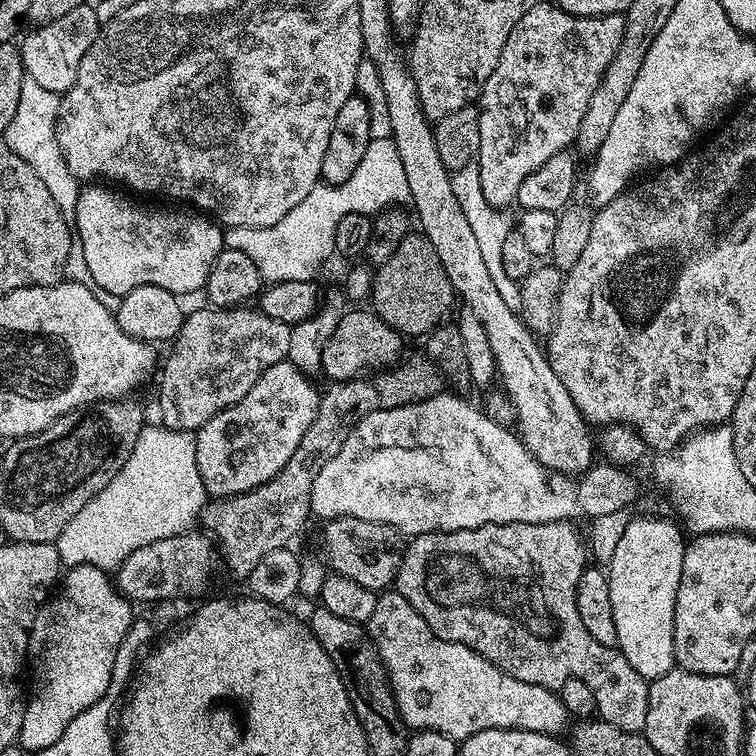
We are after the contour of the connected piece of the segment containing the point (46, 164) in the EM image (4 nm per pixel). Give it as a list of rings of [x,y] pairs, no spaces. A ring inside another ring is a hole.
[[[25,75],[22,82],[22,99],[18,102],[18,110],[14,114],[10,126],[2,133],[2,138],[42,178],[46,190],[54,197],[54,203],[57,204],[58,210],[62,210],[62,218],[69,222],[76,219],[76,207],[82,187],[81,181],[76,179],[74,174],[70,174],[70,166],[66,166],[66,158],[62,158],[62,150],[58,146],[56,137],[56,119],[60,109],[60,96],[57,93],[46,90],[39,85],[34,78]]]

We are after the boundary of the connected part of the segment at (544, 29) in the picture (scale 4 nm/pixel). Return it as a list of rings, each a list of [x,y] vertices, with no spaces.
[[[538,2],[522,14],[518,26],[510,30],[510,38],[506,38],[506,46],[502,46],[502,58],[498,58],[498,66],[494,66],[490,78],[486,78],[478,101],[478,167],[486,202],[495,208],[507,209],[507,204],[511,205],[516,199],[518,186],[522,186],[542,162],[575,145],[578,126],[582,126],[590,98],[594,98],[594,90],[598,90],[598,82],[602,82],[602,74],[606,74],[606,66],[610,66],[610,58],[618,54],[623,37],[623,15],[580,17],[563,12],[552,2]]]

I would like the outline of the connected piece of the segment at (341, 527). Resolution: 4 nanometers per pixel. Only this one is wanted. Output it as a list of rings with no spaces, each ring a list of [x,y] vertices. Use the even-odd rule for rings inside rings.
[[[338,518],[329,520],[324,527],[323,559],[332,572],[346,578],[354,578],[362,586],[373,590],[384,590],[396,579],[400,560],[404,557],[406,540],[402,533],[388,524],[366,522],[362,518]]]

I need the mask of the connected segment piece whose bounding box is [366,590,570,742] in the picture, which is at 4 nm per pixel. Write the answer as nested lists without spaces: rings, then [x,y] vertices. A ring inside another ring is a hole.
[[[384,590],[377,595],[374,614],[370,614],[366,627],[368,637],[380,655],[380,662],[388,671],[388,685],[392,688],[398,714],[402,714],[409,729],[422,732],[434,730],[459,742],[482,730],[495,728],[517,728],[559,737],[560,731],[569,727],[570,714],[553,689],[534,686],[530,682],[518,682],[518,678],[498,670],[498,666],[474,650],[438,638],[438,634],[426,626],[418,610],[414,610],[414,606],[410,606],[410,602],[406,602],[406,598],[402,598],[398,591]]]

